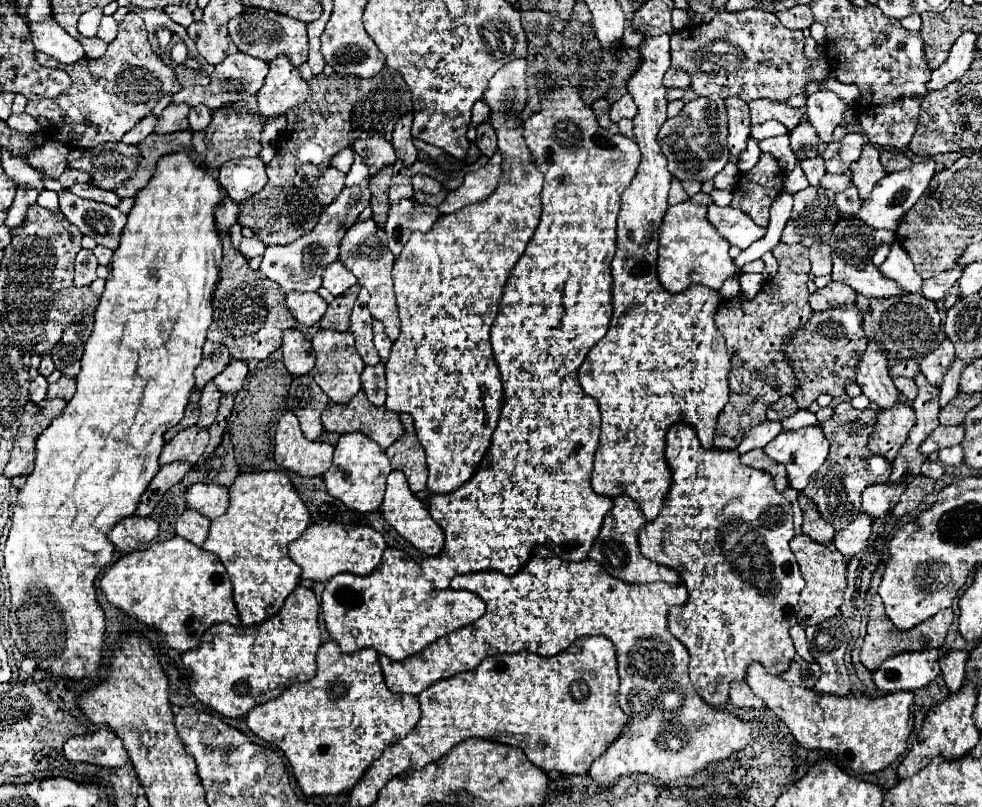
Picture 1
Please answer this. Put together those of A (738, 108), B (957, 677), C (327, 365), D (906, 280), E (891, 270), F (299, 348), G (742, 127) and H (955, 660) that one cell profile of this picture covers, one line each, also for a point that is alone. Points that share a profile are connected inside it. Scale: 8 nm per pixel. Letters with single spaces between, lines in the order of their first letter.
A G
B H
C
D E
F

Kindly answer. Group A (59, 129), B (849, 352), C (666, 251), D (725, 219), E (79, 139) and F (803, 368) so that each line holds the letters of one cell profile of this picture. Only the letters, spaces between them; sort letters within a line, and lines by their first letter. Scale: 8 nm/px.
A E
B F
C
D

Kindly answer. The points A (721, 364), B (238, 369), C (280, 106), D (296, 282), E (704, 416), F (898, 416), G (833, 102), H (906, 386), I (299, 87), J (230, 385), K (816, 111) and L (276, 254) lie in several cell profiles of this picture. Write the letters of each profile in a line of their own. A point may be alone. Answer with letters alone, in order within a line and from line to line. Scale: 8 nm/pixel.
A E
B J
C I
D L
F
G K
H

